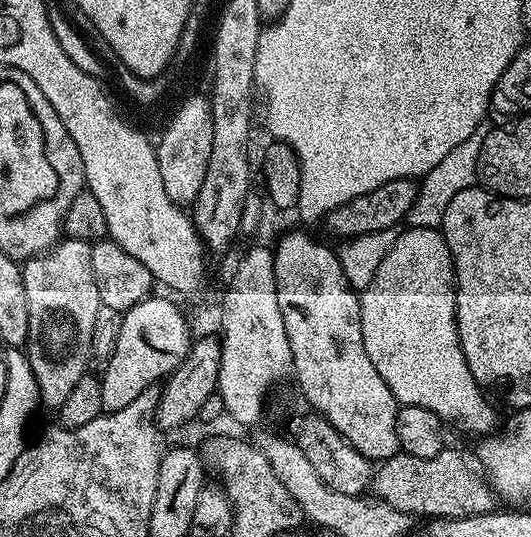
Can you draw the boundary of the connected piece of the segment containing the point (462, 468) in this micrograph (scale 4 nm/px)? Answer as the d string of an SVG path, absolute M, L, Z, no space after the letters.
M447 448L439 456L424 458L398 452L384 459L373 473L372 493L392 508L410 516L426 514L426 519L466 518L492 514L495 495L476 461L464 458L459 451Z

